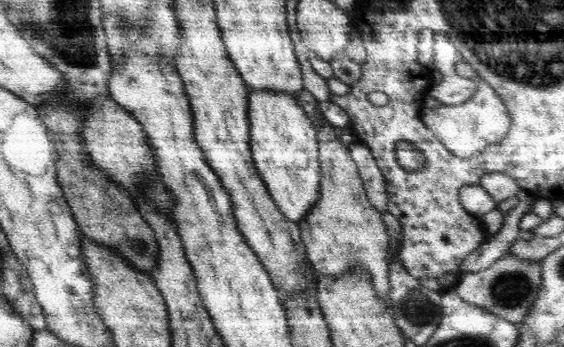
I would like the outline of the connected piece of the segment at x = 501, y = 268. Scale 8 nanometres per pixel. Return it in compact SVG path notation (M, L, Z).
M509 254L495 261L488 269L463 274L453 289L463 301L482 307L505 321L520 324L538 296L541 281L539 263Z

